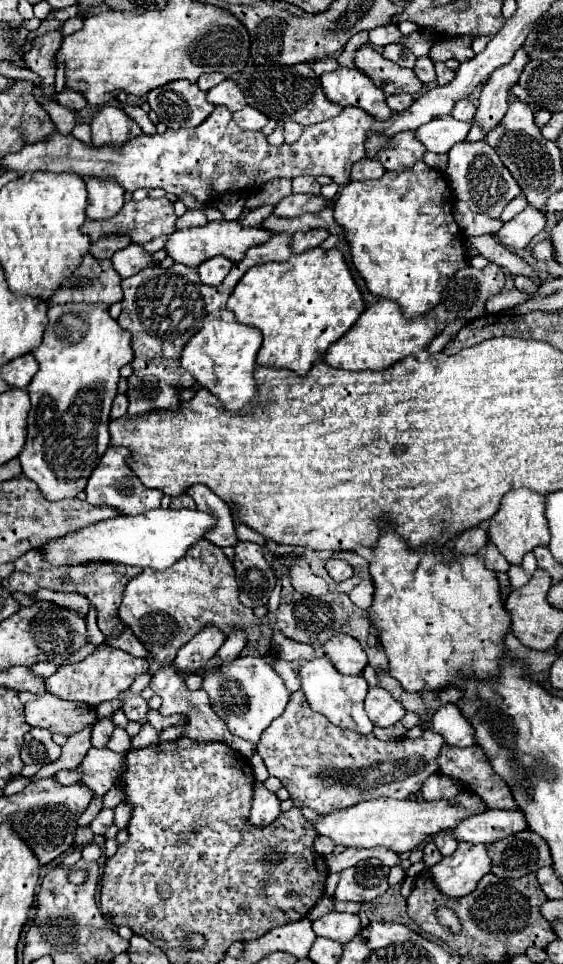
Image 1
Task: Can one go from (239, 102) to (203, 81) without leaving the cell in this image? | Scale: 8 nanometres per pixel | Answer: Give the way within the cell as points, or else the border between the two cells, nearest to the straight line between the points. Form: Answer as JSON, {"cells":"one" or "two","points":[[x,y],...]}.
{"cells":"two","points":[[207,93],[208,90],[211,90],[214,86],[217,86],[218,84],[220,84],[220,82],[223,82],[225,79],[228,78]]}

